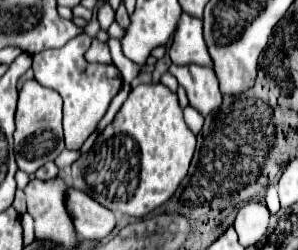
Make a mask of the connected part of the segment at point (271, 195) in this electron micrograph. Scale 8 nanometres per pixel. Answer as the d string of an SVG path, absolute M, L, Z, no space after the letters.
M270 185L269 188L267 188L265 202L270 213L276 214L280 209L280 202L279 202L277 189L273 187L275 186Z

